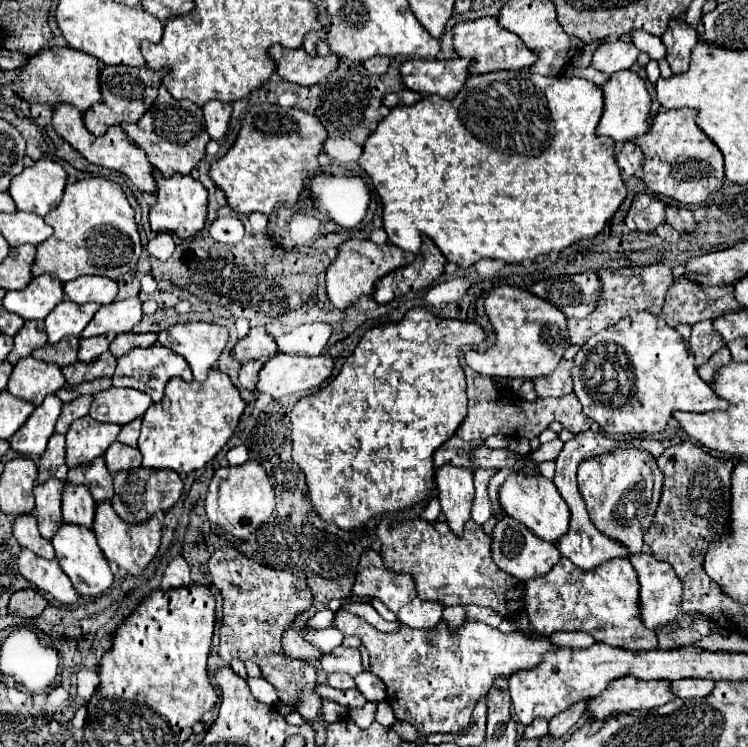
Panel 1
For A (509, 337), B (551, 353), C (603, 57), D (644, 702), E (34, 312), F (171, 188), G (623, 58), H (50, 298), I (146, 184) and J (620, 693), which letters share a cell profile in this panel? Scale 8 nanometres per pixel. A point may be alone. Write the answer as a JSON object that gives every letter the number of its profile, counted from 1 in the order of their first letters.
{"A":1,"B":1,"C":2,"D":3,"E":4,"F":5,"G":2,"H":4,"I":6,"J":3}

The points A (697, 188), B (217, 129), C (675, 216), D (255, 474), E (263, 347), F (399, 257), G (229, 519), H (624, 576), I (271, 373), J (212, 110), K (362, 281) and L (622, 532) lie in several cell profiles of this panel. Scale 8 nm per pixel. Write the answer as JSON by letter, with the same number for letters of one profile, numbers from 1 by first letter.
{"A":1,"B":2,"C":3,"D":4,"E":5,"F":6,"G":4,"H":7,"I":8,"J":2,"K":6,"L":9}

